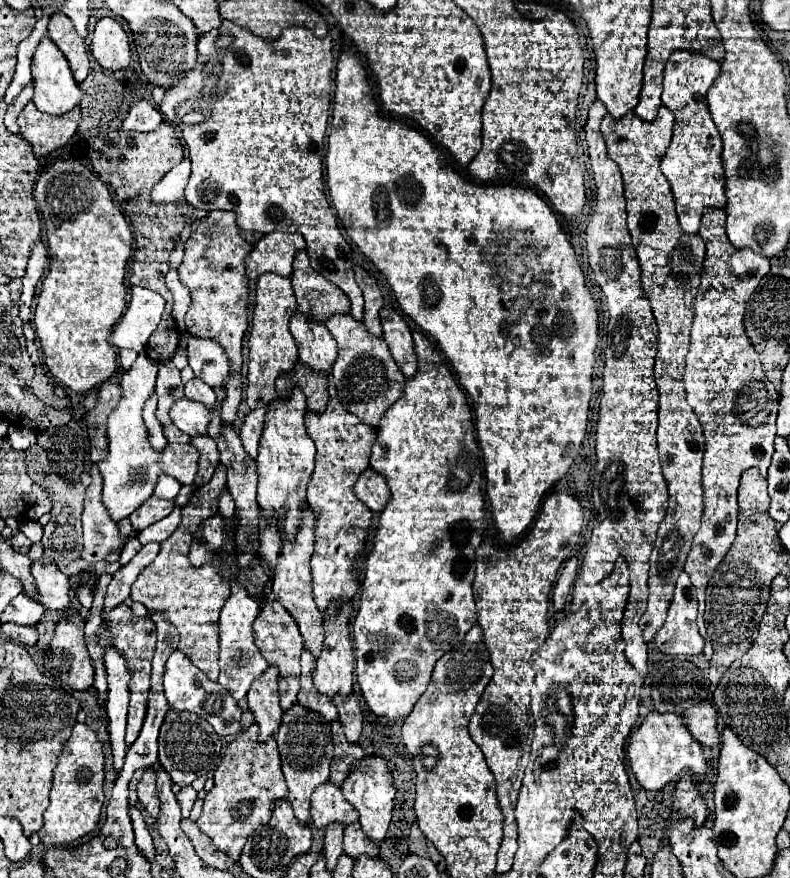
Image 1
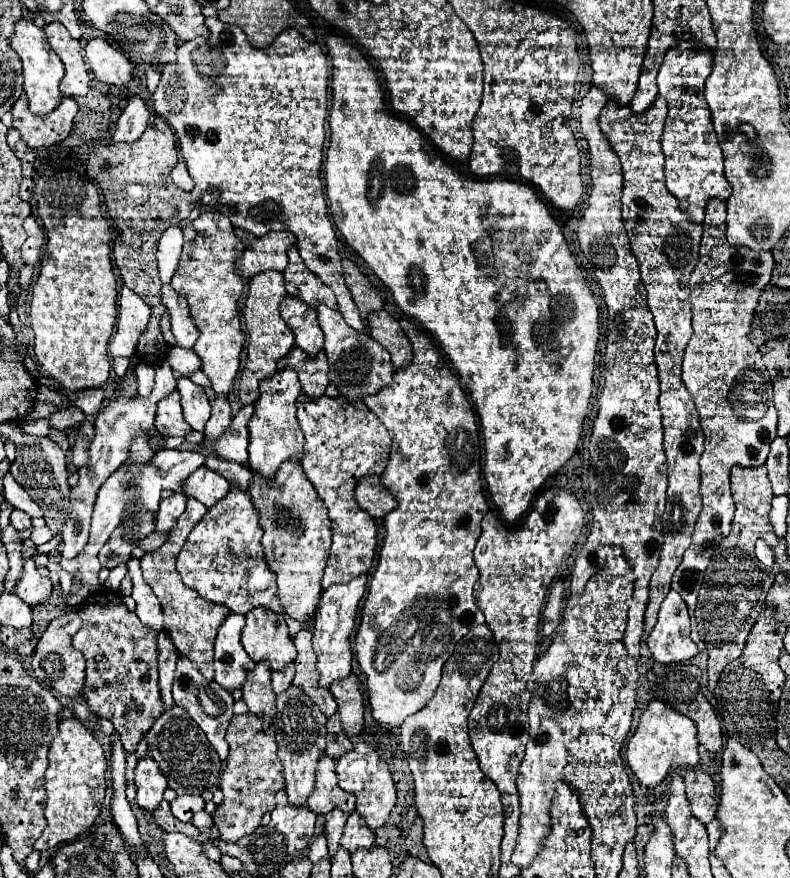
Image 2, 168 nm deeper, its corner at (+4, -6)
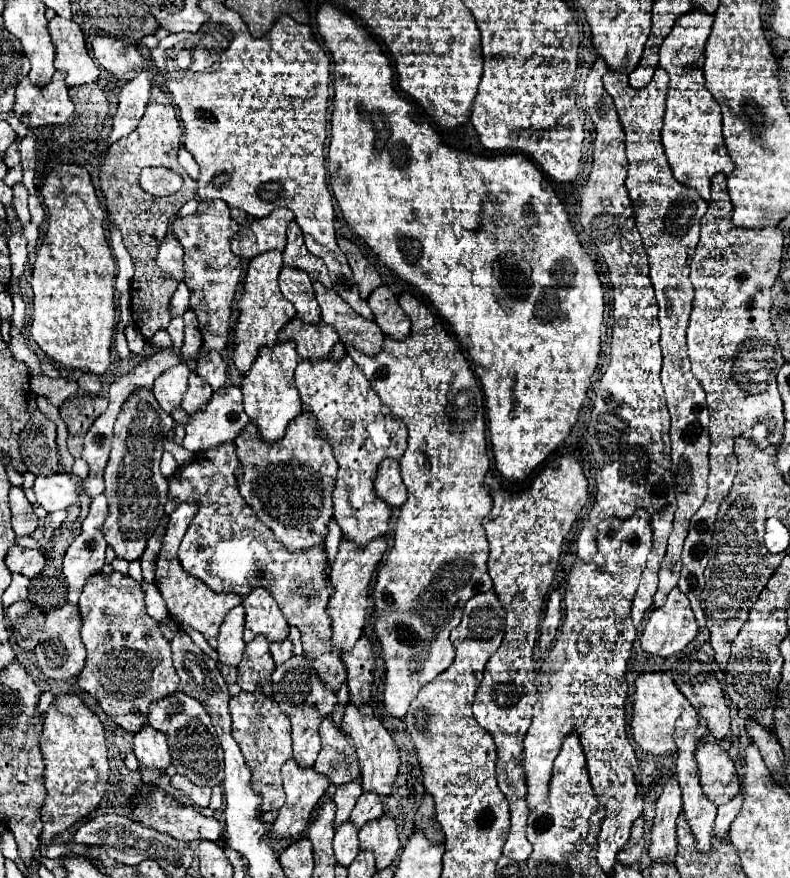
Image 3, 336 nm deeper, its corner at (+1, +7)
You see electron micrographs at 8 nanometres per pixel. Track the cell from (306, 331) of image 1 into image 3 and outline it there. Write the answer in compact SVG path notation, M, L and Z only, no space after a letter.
M283 265L279 273L279 287L285 299L289 299L295 305L297 317L313 325L321 321L321 313L313 295L311 279L303 269L293 269L293 267Z

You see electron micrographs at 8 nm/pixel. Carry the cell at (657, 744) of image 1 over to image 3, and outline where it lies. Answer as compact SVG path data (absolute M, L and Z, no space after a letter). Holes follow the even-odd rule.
M643 673L635 681L633 693L633 717L631 717L631 735L635 743L651 753L665 755L675 751L675 736L679 721L698 718L696 709L685 699L685 695L677 689L675 681L667 673ZM683 717L683 718L682 718Z

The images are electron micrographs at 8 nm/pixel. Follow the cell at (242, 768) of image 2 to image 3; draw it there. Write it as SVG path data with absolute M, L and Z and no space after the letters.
M241 691L231 697L231 717L233 717L233 737L239 743L249 769L253 771L253 789L263 795L263 809L273 811L285 803L285 791L281 783L281 765L291 757L291 721L273 697L263 691Z

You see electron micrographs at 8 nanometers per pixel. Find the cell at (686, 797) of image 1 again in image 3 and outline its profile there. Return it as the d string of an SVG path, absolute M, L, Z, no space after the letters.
M701 745L697 749L695 759L701 773L701 787L715 805L723 805L739 793L735 765L721 745Z

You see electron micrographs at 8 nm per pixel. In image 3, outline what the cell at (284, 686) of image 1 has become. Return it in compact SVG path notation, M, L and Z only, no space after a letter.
M289 639L279 641L279 643L271 643L271 655L273 655L277 665L285 663L293 655L293 643Z

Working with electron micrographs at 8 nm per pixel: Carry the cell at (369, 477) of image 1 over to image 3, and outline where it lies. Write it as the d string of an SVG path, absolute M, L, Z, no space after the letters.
M385 459L379 465L377 477L375 477L375 491L391 507L403 505L407 501L407 489L405 489L405 483L401 479L401 469L399 469L397 459Z

